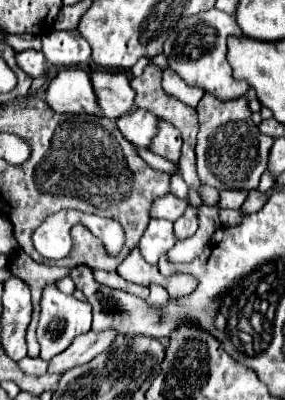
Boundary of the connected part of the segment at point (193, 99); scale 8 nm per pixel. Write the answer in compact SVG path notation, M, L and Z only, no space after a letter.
M169 68L163 72L163 90L165 90L169 96L175 96L175 98L181 100L181 102L187 102L189 106L199 104L201 96L205 94L203 88L189 86L183 78L175 76L175 72L171 72Z

